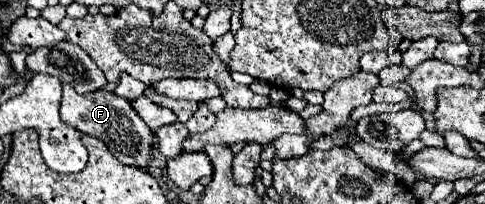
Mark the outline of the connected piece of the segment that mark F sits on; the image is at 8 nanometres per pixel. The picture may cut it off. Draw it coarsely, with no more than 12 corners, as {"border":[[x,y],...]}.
{"border":[[63,85],[61,117],[121,163],[149,165],[153,131],[123,97]]}

